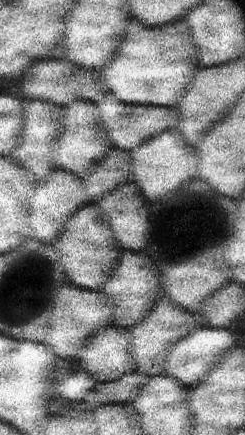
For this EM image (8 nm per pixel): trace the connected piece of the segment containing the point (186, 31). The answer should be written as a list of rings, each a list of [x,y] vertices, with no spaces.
[[[133,17],[129,23],[129,29],[126,29],[125,37],[121,40],[119,47],[117,46],[115,61],[109,67],[101,68],[103,81],[107,81],[107,87],[119,101],[140,103],[149,107],[169,107],[169,105],[175,105],[179,97],[186,92],[186,89],[173,89],[173,85],[177,85],[177,81],[195,81],[197,47],[193,47],[190,28],[185,23],[173,23],[171,27],[169,25],[162,27],[163,31],[161,28],[157,28],[157,31],[149,31],[149,29],[144,29],[143,23]]]

